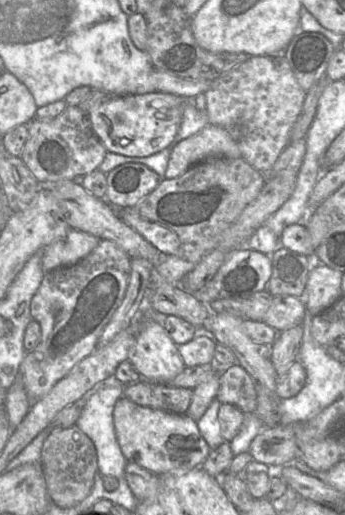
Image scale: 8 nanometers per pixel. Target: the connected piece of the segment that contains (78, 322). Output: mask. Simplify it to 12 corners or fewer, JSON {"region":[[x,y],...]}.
{"region":[[100,240],[45,273],[41,341],[19,368],[32,402],[96,349],[131,258]]}

